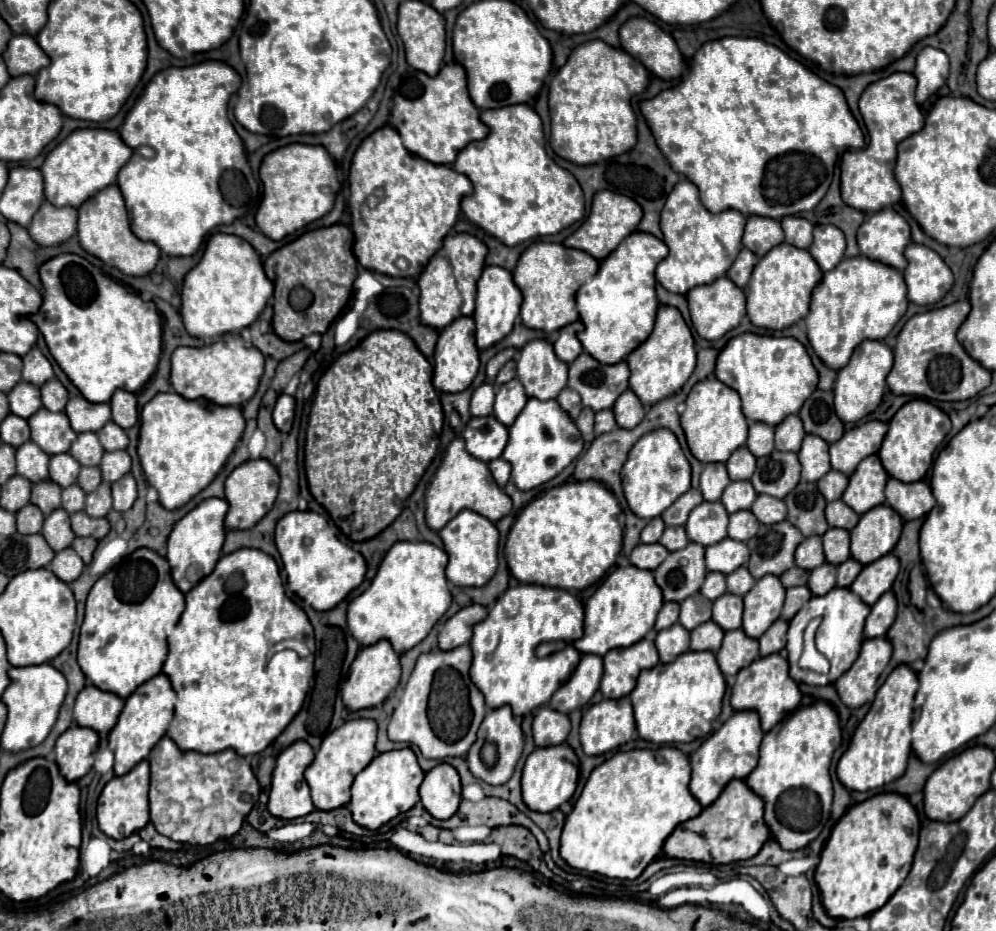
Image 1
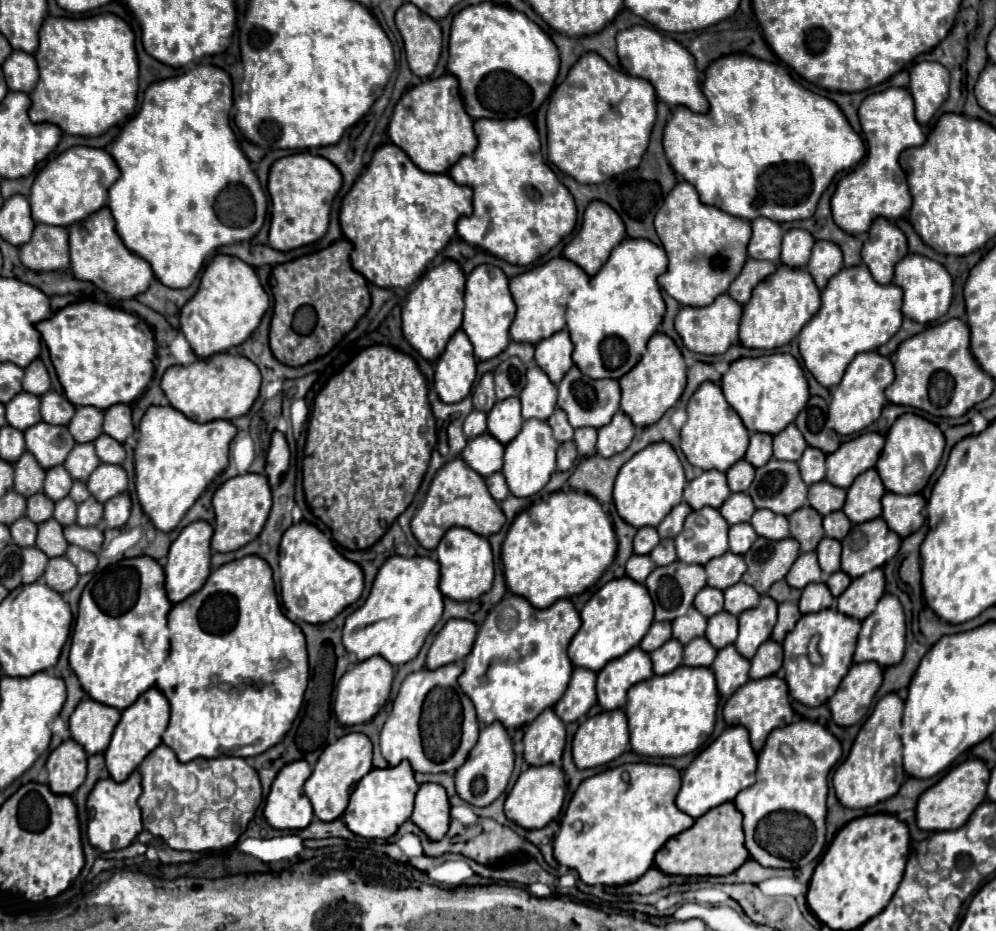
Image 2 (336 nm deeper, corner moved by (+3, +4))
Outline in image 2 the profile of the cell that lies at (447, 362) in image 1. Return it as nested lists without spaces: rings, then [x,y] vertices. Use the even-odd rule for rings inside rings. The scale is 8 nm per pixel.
[[[458,330],[436,362],[434,388],[442,402],[454,404],[464,400],[476,380],[476,358],[464,330]]]

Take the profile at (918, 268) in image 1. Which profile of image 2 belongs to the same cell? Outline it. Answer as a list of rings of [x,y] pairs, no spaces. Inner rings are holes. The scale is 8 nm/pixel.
[[[908,254],[896,264],[896,274],[894,274],[894,284],[902,288],[904,292],[904,306],[902,312],[914,322],[934,322],[942,318],[952,302],[952,276],[946,272],[946,268],[930,258],[918,256],[918,254]]]

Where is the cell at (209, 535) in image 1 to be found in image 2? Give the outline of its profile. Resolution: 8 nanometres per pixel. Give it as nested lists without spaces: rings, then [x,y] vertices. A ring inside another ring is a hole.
[[[198,520],[198,522],[192,522],[188,524],[180,536],[172,542],[170,546],[170,554],[168,554],[168,564],[164,568],[166,572],[166,594],[168,594],[168,600],[172,604],[178,604],[182,600],[186,600],[192,592],[198,592],[208,574],[210,574],[210,538],[212,538],[212,526],[204,520]]]

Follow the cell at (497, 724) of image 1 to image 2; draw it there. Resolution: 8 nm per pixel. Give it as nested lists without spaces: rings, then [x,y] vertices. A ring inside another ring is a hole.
[[[494,722],[480,732],[480,738],[472,748],[472,752],[468,754],[468,760],[456,770],[454,774],[456,792],[464,802],[472,806],[488,806],[506,790],[512,770],[514,770],[512,740],[508,738],[504,726],[500,722]]]

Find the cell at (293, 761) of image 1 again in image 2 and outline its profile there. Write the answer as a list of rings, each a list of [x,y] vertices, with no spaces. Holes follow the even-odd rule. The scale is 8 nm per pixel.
[[[306,760],[286,764],[278,772],[264,806],[264,816],[274,830],[304,830],[312,822],[312,804],[302,788],[310,774]]]

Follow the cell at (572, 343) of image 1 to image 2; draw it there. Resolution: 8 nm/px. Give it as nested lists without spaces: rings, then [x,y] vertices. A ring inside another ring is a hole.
[[[560,330],[536,344],[534,362],[548,374],[554,384],[558,384],[564,378],[564,372],[568,372],[572,366],[572,348],[574,344],[568,330]]]

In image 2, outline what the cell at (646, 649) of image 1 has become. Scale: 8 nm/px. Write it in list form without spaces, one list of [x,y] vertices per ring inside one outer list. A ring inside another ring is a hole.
[[[632,648],[624,656],[610,660],[598,672],[598,704],[604,710],[616,710],[626,706],[626,692],[632,684],[654,676],[652,660],[642,648]]]

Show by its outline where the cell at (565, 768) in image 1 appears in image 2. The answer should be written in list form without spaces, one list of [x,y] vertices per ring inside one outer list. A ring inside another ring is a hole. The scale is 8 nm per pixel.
[[[554,764],[530,766],[528,770],[520,774],[514,788],[510,790],[506,804],[504,804],[504,812],[520,828],[544,828],[548,822],[552,822],[560,814],[564,796],[566,796],[566,776],[562,768]]]

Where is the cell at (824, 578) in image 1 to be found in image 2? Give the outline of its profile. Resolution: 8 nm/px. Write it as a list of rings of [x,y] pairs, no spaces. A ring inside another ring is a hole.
[[[808,584],[802,590],[798,608],[802,614],[808,614],[808,612],[820,612],[824,608],[830,608],[832,604],[834,604],[834,596],[830,594],[826,584]]]

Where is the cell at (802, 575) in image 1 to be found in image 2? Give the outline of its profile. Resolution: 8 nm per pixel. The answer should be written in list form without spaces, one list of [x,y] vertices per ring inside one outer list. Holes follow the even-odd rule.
[[[780,580],[780,582],[776,582],[776,584],[772,584],[772,588],[768,590],[768,596],[772,598],[772,600],[776,600],[778,604],[780,602],[798,602],[800,600],[800,590],[796,590],[796,588],[790,588],[788,584],[786,584],[786,580]]]

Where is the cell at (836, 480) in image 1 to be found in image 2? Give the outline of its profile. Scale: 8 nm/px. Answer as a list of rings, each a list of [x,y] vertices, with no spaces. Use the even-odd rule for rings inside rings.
[[[822,480],[818,484],[812,484],[808,488],[808,504],[820,514],[820,516],[828,516],[836,510],[842,510],[846,500],[846,490],[844,488],[836,488],[830,482]]]

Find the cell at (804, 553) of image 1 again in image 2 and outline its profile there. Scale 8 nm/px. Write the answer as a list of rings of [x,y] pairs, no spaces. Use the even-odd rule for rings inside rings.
[[[816,552],[800,554],[798,560],[794,562],[794,566],[790,568],[786,582],[788,582],[788,586],[798,588],[798,590],[802,590],[804,586],[808,586],[812,582],[822,582],[822,572],[820,572],[820,566],[818,566]]]

